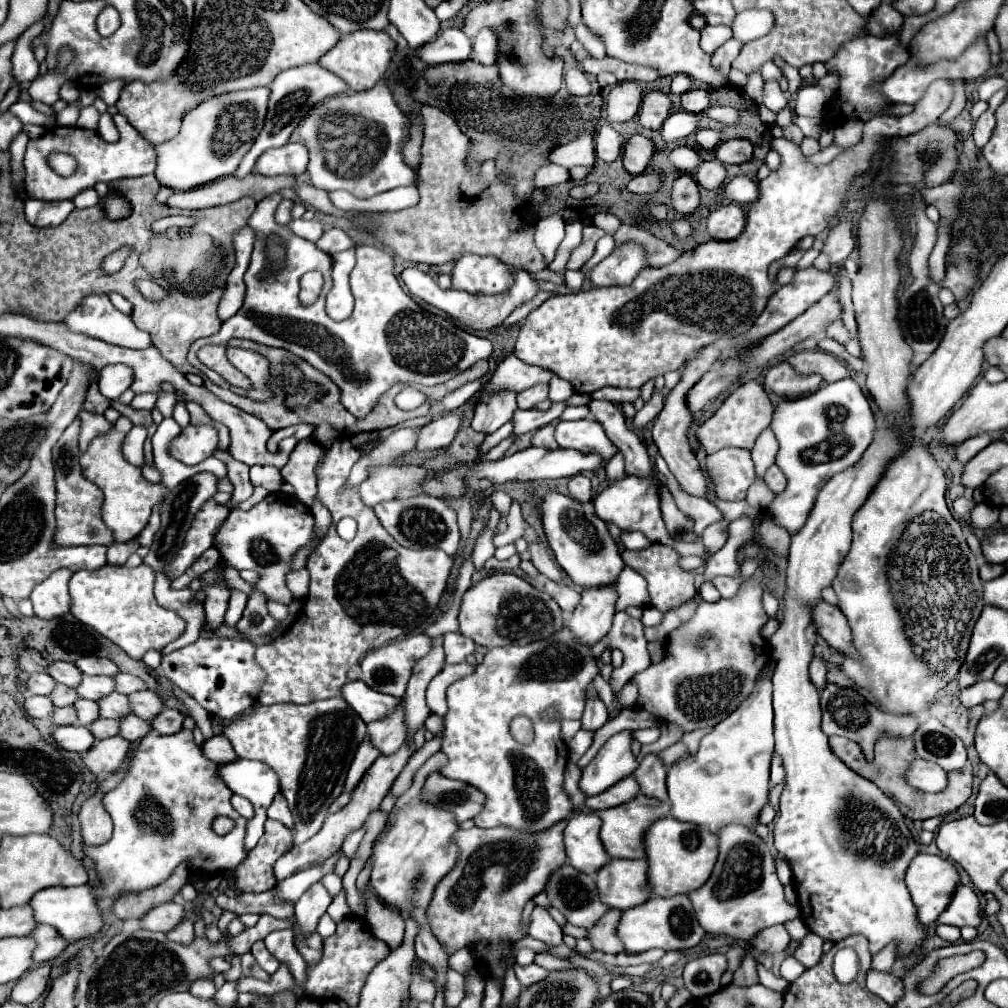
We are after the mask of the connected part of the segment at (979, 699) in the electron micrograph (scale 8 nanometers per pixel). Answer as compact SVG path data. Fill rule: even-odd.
M983 681L975 683L975 687L967 687L967 691L961 691L959 701L963 707L971 709L975 705L981 705L987 699L1001 699L1005 693L1005 687L995 681Z

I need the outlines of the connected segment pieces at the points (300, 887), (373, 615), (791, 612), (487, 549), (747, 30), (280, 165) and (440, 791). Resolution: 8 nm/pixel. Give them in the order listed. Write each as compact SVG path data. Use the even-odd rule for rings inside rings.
M337 851L335 855L331 855L331 857L329 857L327 861L323 861L323 863L313 865L311 869L305 869L305 871L301 871L301 873L295 873L295 875L291 875L287 881L281 881L281 883L279 883L279 897L281 897L283 901L297 901L309 885L313 885L315 881L323 879L327 873L331 873L331 871L335 869L339 855L341 855L341 851Z
M337 439L323 461L317 467L317 499L329 509L331 525L325 539L317 545L317 549L307 559L307 569L311 573L309 595L303 599L301 613L297 621L271 645L259 645L255 659L259 667L267 673L265 685L257 695L257 703L273 705L273 703L313 703L319 699L339 697L341 687L347 683L347 671L357 665L363 655L371 649L383 647L385 643L413 633L425 619L429 619L447 589L447 579L453 567L453 559L439 549L407 549L401 547L379 523L375 511L361 501L357 489L345 489L345 481L349 479L351 467L361 459L357 447L351 445L351 439ZM343 517L353 517L357 521L357 535L353 541L343 541L337 535L337 523Z
M883 425L875 431L875 439L871 443L871 447L865 451L859 467L853 467L851 471L843 471L835 477L831 477L827 481L827 485L819 491L819 499L815 501L815 507L803 527L803 531L795 533L791 537L791 551L789 551L789 565L787 565L787 585L785 585L785 603L783 603L783 621L779 623L779 629L773 633L773 637L769 639L769 645L771 645L771 659L775 659L775 671L773 671L773 709L775 709L775 751L781 755L783 759L783 767L785 767L785 789L781 793L781 809L779 809L779 815L775 819L775 825L773 825L773 833L775 833L775 847L779 851L779 855L783 859L789 861L789 865L793 867L793 887L799 895L799 909L801 909L801 919L803 923L809 927L811 933L817 933L819 937L823 937L825 941L841 941L849 935L865 935L869 939L869 949L871 953L879 953L885 945L889 945L891 941L895 941L895 957L911 957L911 955L919 955L921 949L923 949L923 943L927 939L927 931L925 927L919 923L917 919L917 911L915 911L915 905L911 901L911 895L909 895L909 889L905 885L905 871L911 863L911 859L915 859L915 855L919 855L919 843L911 837L909 829L907 829L907 823L905 823L905 817L901 815L899 807L895 805L893 799L889 799L881 789L875 787L875 783L871 783L869 779L863 779L861 775L855 775L845 763L841 763L841 759L835 759L835 753L829 751L829 743L827 743L827 735L821 731L821 709L819 709L819 691L817 687L813 685L811 677L809 677L809 663L813 659L813 649L815 649L815 641L817 641L817 625L813 623L813 605L817 605L821 601L821 591L825 587L829 587L833 583L833 579L837 577L837 569L841 567L841 563L845 561L847 553L849 553L849 547L851 547L851 519L853 519L853 513L863 505L863 501L867 499L867 495L871 493L873 485L877 483L877 479L881 479L887 463L891 461L891 451L897 451L903 449L905 443L901 439L901 435Z
M491 509L491 515L489 515L489 527L481 533L481 537L477 539L477 543L475 543L475 549L473 549L473 565L475 565L475 569L477 571L481 571L483 569L483 565L485 565L485 561L489 559L489 557L493 557L493 553L495 553L495 547L493 547L493 543L491 543L491 537L493 537L493 533L497 531L495 527L497 527L497 521L501 519L501 515L499 513L495 513L495 509Z
M749 9L735 15L735 23L731 25L733 37L741 43L749 43L767 35L773 27L773 15L763 9Z
M295 141L283 147L265 151L259 157L255 171L261 175L273 175L271 171L305 171L307 163L309 163L307 145L301 141Z
M431 773L421 789L423 803L439 805L441 809L455 815L457 823L473 819L483 807L483 795L469 783L447 779L441 773Z

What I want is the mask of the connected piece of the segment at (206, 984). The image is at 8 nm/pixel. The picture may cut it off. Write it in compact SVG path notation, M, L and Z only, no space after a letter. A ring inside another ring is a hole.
M199 977L199 979L195 979L195 981L191 983L191 989L189 989L189 991L193 991L195 997L211 999L217 989L215 989L215 983L213 983L211 977Z

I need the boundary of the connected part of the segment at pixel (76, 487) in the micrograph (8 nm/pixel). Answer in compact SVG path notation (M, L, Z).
M79 419L67 427L61 439L53 447L53 465L55 465L55 481L57 481L57 529L53 535L53 543L57 547L75 547L75 545L111 545L113 531L101 519L103 491L89 479L85 479L79 465Z

